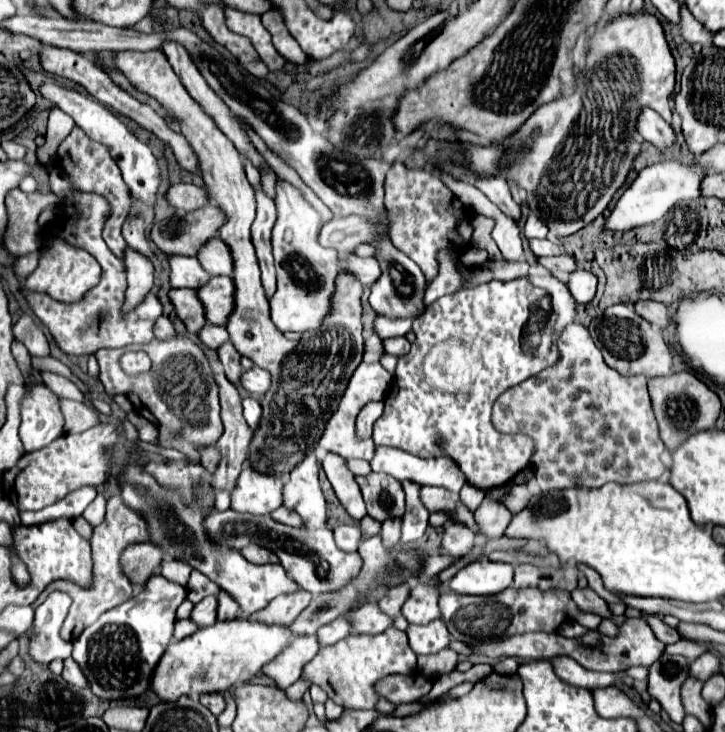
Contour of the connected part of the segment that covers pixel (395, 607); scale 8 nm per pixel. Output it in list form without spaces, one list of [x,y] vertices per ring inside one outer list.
[[[403,583],[403,585],[391,587],[391,589],[389,589],[389,593],[387,593],[387,597],[379,601],[379,607],[381,607],[387,615],[395,617],[395,627],[397,627],[397,629],[401,629],[401,631],[405,631],[405,629],[407,629],[407,625],[397,625],[397,613],[401,611],[403,603],[407,601],[409,591],[411,591],[411,587],[409,587],[407,583]]]

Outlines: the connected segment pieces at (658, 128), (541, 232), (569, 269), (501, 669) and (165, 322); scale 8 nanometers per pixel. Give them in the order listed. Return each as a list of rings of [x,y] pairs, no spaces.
[[[643,107],[643,109],[641,109],[641,113],[639,113],[639,117],[637,117],[637,123],[635,123],[635,129],[637,129],[637,133],[639,133],[645,141],[653,143],[653,145],[659,147],[659,149],[671,147],[671,145],[675,143],[675,133],[673,133],[671,125],[665,123],[665,121],[659,117],[659,113],[655,113],[655,111],[649,109],[649,107]]]
[[[529,213],[523,233],[527,239],[543,239],[547,235],[547,225],[543,225],[543,221],[535,213]]]
[[[559,255],[559,257],[541,257],[537,259],[545,269],[551,273],[573,273],[577,269],[577,263],[571,255]]]
[[[507,657],[507,659],[499,661],[499,665],[495,667],[495,671],[497,673],[505,673],[505,675],[513,675],[517,671],[517,667],[519,667],[519,661],[515,661],[513,657]]]
[[[163,315],[163,317],[159,319],[159,323],[155,325],[155,337],[161,339],[161,341],[169,341],[169,339],[173,339],[175,335],[177,335],[177,331],[175,331],[173,323]]]

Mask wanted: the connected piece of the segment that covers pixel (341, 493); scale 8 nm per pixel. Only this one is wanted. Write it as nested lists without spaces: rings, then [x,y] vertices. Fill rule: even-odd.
[[[327,453],[323,459],[323,469],[327,473],[327,479],[329,479],[339,503],[345,507],[345,511],[355,521],[361,521],[367,515],[365,501],[361,497],[359,485],[353,479],[353,473],[345,465],[345,459],[335,453]]]

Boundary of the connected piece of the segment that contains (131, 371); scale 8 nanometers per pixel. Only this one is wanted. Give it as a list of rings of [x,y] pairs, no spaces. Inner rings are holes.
[[[125,351],[119,361],[127,375],[141,375],[151,371],[151,359],[145,351]]]

